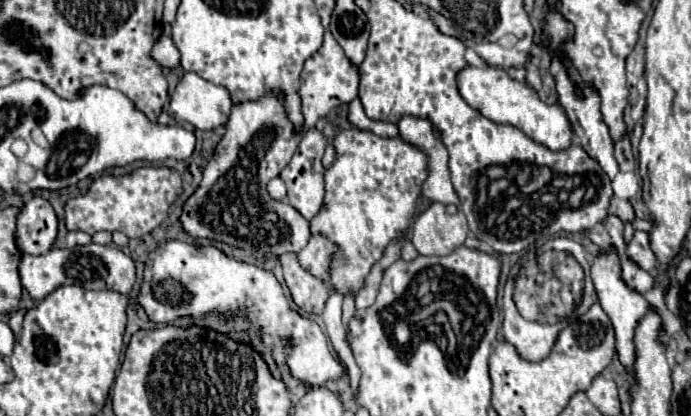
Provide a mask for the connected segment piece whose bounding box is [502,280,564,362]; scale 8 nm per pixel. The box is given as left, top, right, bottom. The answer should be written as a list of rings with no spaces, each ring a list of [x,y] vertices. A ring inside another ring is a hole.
[[[512,280],[506,284],[504,290],[504,340],[516,348],[516,352],[530,362],[544,360],[560,334],[564,324],[536,324],[524,320],[512,300]]]

